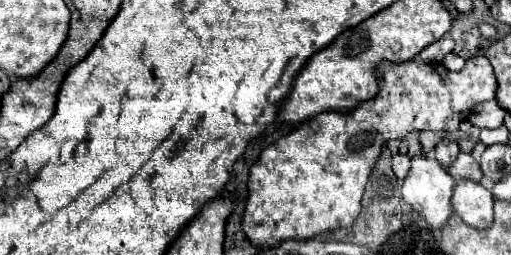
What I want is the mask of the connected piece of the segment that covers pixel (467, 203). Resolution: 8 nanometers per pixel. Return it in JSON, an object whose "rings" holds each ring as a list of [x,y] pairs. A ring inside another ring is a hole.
{"rings":[[[460,180],[452,196],[454,212],[470,226],[484,230],[494,222],[494,196],[484,186],[472,180]]]}

